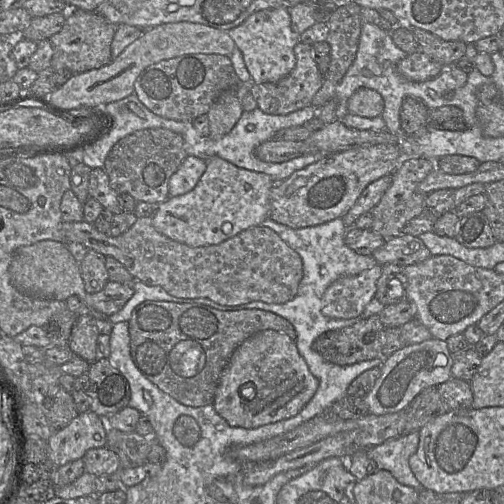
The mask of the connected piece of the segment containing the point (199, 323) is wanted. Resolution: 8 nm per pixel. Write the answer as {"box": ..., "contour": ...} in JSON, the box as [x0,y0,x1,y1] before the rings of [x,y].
{"box":[128,301,296,405],"contour":[[[144,301],[128,321],[131,356],[138,369],[183,405],[213,404],[223,370],[234,350],[247,338],[265,331],[285,333],[296,343],[296,332],[285,318],[259,309],[222,312],[199,303]]]}

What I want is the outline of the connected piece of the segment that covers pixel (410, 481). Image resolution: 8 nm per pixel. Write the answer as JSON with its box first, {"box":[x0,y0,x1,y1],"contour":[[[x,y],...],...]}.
{"box":[363,432,426,492],"contour":[[[412,432],[363,450],[366,450],[367,456],[376,463],[378,469],[389,471],[400,484],[420,492],[426,489],[409,466],[409,458],[417,451],[418,444],[419,433]]]}

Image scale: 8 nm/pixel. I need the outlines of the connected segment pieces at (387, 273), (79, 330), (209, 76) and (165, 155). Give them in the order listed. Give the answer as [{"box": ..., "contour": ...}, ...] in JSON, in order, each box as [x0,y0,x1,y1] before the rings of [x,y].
[{"box":[375,264,407,306],"contour":[[[396,264],[382,265],[382,273],[377,281],[375,299],[383,306],[394,304],[405,298],[407,278],[403,266]]]},{"box":[68,314,100,363],"contour":[[[88,314],[79,316],[68,342],[68,348],[75,356],[93,363],[96,361],[97,340],[100,333],[96,326],[96,319]]]},{"box":[134,53,242,121],"contour":[[[194,53],[148,66],[137,77],[134,90],[139,100],[154,114],[176,121],[192,121],[207,114],[221,93],[239,83],[242,82],[228,56]]]},{"box":[104,128,187,205],"contour":[[[150,128],[133,132],[119,140],[106,157],[104,170],[111,187],[118,194],[130,194],[137,202],[158,205],[169,196],[169,180],[187,156],[184,140],[165,128]]]}]

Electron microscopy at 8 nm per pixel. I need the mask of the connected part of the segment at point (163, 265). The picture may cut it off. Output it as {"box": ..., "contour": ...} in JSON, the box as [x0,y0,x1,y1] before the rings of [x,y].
{"box":[63,217,302,306],"contour":[[[152,217],[137,218],[123,234],[112,237],[99,232],[94,224],[86,221],[63,224],[68,243],[80,243],[89,250],[119,261],[133,276],[149,286],[161,286],[168,294],[177,298],[208,298],[223,306],[237,306],[253,301],[282,304],[293,299],[302,279],[302,261],[273,230],[257,225],[247,228],[222,243],[210,246],[189,247],[158,232]]]}

